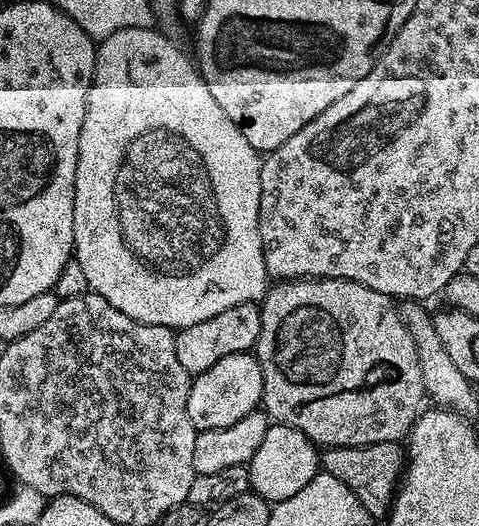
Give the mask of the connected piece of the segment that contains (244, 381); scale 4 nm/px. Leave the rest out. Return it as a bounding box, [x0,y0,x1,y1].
[188,353,264,431]

